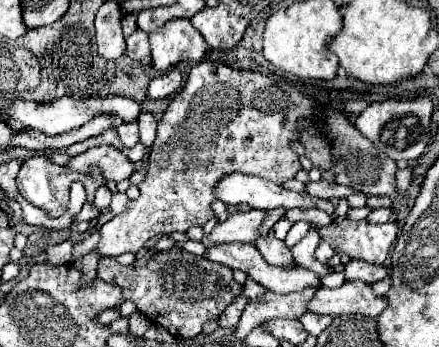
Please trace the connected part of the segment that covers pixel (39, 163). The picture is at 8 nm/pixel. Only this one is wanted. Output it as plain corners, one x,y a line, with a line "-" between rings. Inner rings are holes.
32,156
32,158
24,160
22,166
20,166
16,182
18,182
20,194
30,204
42,208
50,218
58,218
58,216
62,216
68,210
68,194
70,194
70,186
74,182
82,182
84,184
88,202
94,200
96,190
104,184
104,180
102,180
102,176
98,176
98,172
90,172
90,176
86,176
86,172
74,172
72,168
60,168
48,156

